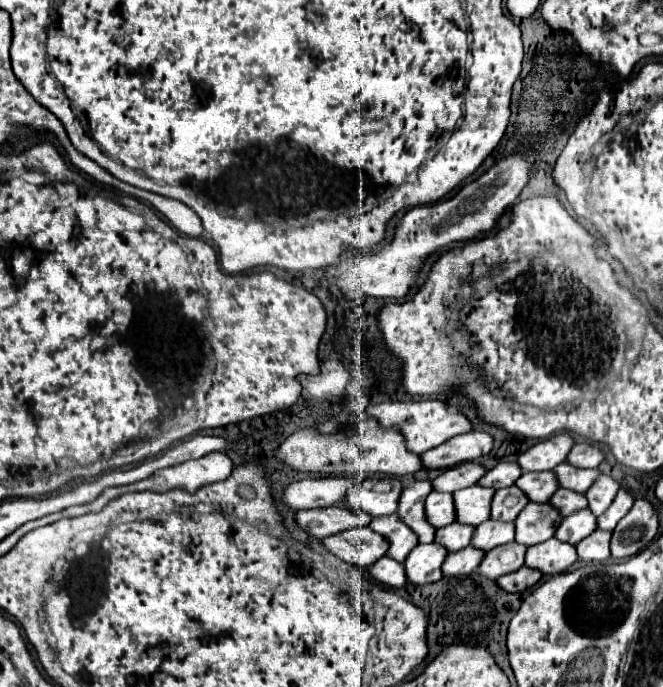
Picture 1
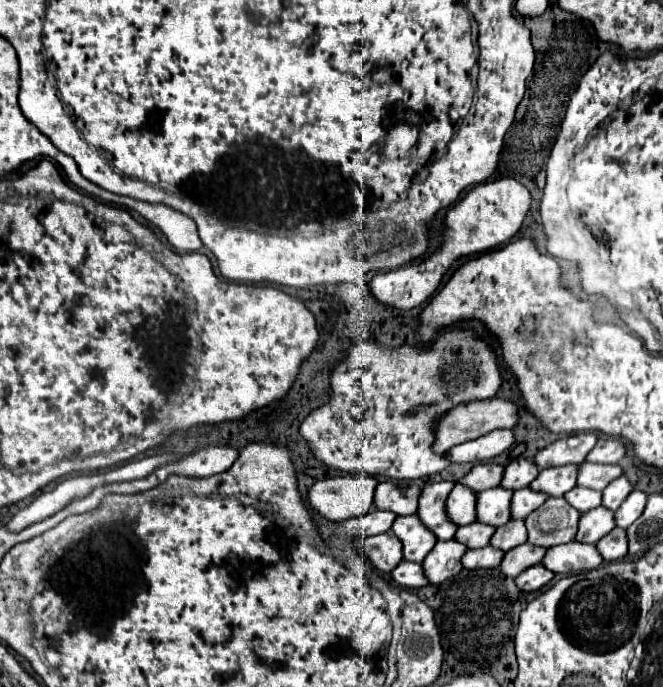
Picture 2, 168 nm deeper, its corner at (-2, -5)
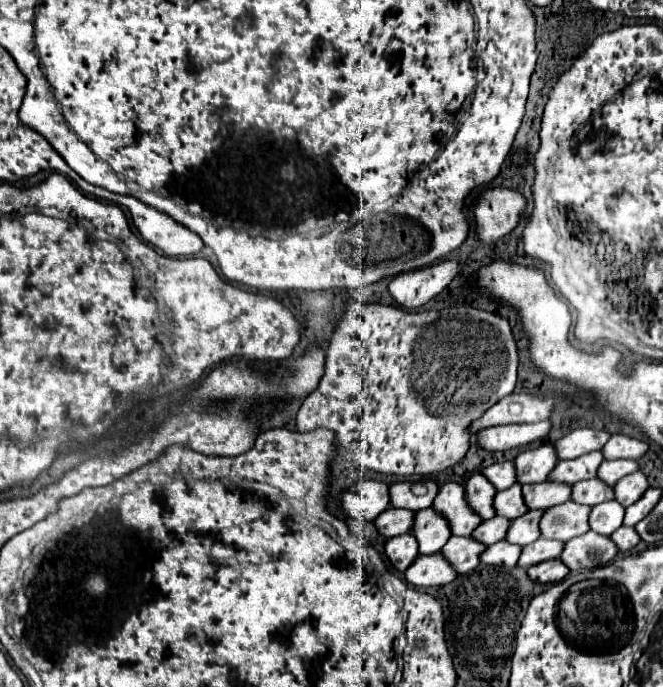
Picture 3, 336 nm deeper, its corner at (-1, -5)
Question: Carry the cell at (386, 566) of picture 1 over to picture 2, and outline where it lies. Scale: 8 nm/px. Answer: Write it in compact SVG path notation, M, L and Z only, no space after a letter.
M400 561L398 567L392 571L392 579L396 585L408 587L408 589L418 589L418 587L428 585L428 579L424 577L422 565L418 565L418 563Z

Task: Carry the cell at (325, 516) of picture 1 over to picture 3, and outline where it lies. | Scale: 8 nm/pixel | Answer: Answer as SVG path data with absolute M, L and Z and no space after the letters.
M389 507L387 511L383 511L375 525L379 529L381 535L385 537L397 537L397 535L403 535L403 533L411 533L413 529L413 519L415 519L415 511L405 511L405 509L395 509L395 507Z

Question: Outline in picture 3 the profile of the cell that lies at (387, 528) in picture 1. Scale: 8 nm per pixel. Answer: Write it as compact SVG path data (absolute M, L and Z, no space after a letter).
M427 507L417 511L413 535L419 541L421 553L429 555L429 553L441 551L441 547L449 541L451 527L449 527L449 521L437 509Z

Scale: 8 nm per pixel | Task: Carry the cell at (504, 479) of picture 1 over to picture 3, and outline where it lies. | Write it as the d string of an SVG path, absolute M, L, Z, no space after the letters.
M543 443L537 449L527 449L519 453L515 459L519 483L525 485L525 483L545 481L557 463L559 463L559 457L553 443Z

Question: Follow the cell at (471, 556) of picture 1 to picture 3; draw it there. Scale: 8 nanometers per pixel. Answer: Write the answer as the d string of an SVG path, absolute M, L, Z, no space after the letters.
M499 541L489 545L483 555L481 555L481 563L489 563L489 565L505 565L505 567L515 567L521 555L521 545L513 545L507 541Z

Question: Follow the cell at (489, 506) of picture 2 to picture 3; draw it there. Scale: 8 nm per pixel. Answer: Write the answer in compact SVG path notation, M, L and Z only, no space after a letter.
M513 485L505 491L497 493L495 499L497 515L505 515L507 519L517 519L529 511L525 501L521 501L521 485Z

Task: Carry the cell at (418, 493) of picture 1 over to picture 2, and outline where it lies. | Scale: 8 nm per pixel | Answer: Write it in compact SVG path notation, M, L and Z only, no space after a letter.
M440 481L440 483L426 485L418 499L416 515L426 525L426 529L436 535L438 541L452 539L456 531L456 525L448 521L446 511L444 511L444 501L452 487L454 487L452 481Z

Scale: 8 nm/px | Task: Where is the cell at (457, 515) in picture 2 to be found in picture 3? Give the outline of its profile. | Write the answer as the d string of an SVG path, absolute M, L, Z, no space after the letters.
M473 475L467 483L465 483L465 493L469 499L469 505L473 507L473 511L477 511L477 515L481 515L481 519L491 519L495 515L493 509L493 499L497 489L485 479L485 475Z

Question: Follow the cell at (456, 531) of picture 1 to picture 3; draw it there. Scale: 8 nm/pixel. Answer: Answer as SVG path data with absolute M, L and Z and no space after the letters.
M495 515L493 519L489 521L483 521L481 527L477 527L477 531L473 531L473 537L485 545L493 545L497 541L503 541L507 531L509 531L509 525L511 521L507 517L501 517L501 515Z

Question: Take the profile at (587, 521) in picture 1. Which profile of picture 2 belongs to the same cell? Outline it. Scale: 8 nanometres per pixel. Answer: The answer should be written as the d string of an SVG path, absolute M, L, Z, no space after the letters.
M596 507L594 511L586 511L580 515L576 541L598 543L612 529L614 529L614 511L606 511L604 507Z

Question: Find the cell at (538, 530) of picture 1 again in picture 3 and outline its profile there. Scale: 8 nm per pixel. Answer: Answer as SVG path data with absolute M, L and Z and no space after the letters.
M573 501L551 507L549 511L545 511L541 519L541 535L559 541L569 541L577 535L583 535L591 529L589 513L591 513L589 505L579 505Z

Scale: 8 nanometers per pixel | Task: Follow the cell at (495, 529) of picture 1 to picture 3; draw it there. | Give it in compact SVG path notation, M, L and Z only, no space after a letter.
M529 511L529 513L517 517L515 521L511 521L509 535L505 539L509 543L517 543L517 545L529 545L529 543L537 541L541 537L539 521L541 521L543 513L545 511Z

